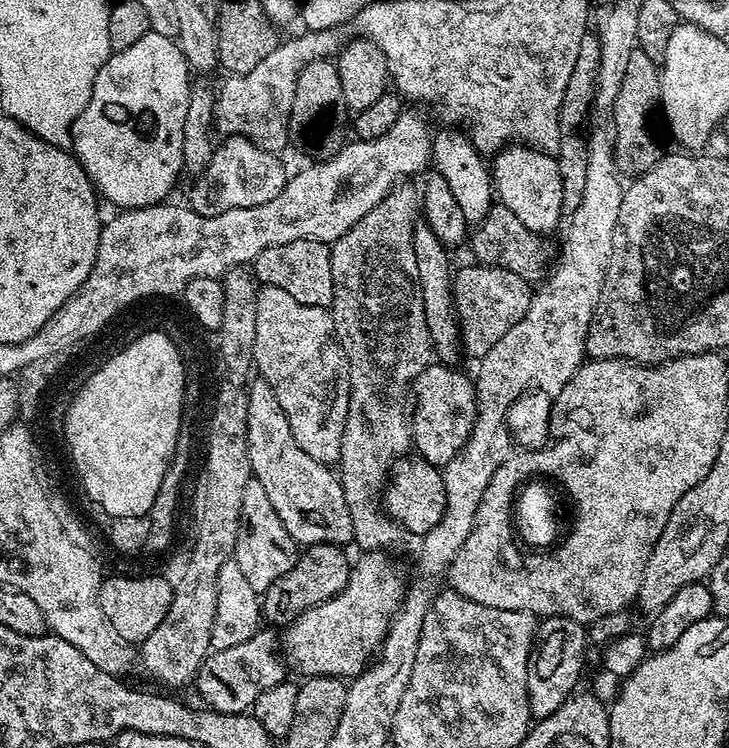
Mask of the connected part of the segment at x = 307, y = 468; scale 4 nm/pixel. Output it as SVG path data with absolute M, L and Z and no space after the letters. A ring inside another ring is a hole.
M256 378L252 385L247 385L249 406L248 440L249 460L252 475L262 482L266 489L266 498L270 498L270 506L278 510L278 518L282 518L282 526L286 526L297 545L339 544L348 546L353 543L350 510L346 506L344 491L340 485L339 475L329 465L314 462L298 442L294 442L294 434L290 434L290 422L286 422L286 414L282 414L282 406L278 406L278 398L274 398L274 390L266 381Z

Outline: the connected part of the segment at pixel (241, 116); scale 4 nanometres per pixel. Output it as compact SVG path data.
M332 30L305 31L304 36L296 36L285 44L283 41L262 62L258 62L258 66L254 66L250 74L229 75L220 92L218 88L214 113L215 127L220 127L228 136L245 136L267 152L283 153L283 148L290 144L289 124L300 71L310 61L331 57L337 51L336 34Z

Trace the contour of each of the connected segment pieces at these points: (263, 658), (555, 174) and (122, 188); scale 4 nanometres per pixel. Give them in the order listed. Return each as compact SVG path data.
M267 630L255 632L246 642L230 646L230 650L209 651L196 672L194 687L209 709L216 712L247 713L253 702L270 686L285 683L286 661L278 647L278 636Z
M508 146L497 152L500 153L496 156L496 164L494 160L490 171L499 203L514 210L514 218L531 232L554 231L560 224L560 215L566 212L559 163L549 153L531 146Z
M151 30L140 38L138 42L134 42L134 46L130 46L121 52L113 52L102 66L102 70L94 82L94 90L86 110L82 110L82 114L72 124L72 143L70 148L76 159L79 160L80 165L86 170L86 174L92 179L92 187L96 189L103 199L105 196L110 203L117 204L117 209L145 208L151 204L165 203L171 197L168 195L171 194L172 187L176 184L176 179L182 176L184 166L182 142L184 141L184 127L186 126L186 110L194 87L193 81L188 81L188 76L190 76L188 62L183 56L177 41L172 36L163 36Z

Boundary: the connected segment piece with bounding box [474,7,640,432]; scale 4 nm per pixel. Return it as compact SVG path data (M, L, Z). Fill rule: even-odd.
M616 8L608 16L608 21L598 29L600 37L600 69L596 75L596 95L590 105L590 124L592 129L586 136L586 165L584 167L584 197L571 213L572 225L568 228L568 241L560 252L560 261L555 261L550 275L535 289L530 310L519 322L506 332L487 354L479 359L480 377L475 377L476 392L484 392L484 432L496 424L496 428L508 429L507 418L500 420L500 412L507 412L514 403L512 396L519 398L516 392L523 395L527 392L555 393L564 388L580 365L585 363L584 347L588 341L588 331L592 319L596 316L596 304L600 300L600 291L604 285L604 276L608 273L608 263L612 257L612 248L616 244L618 231L618 214L622 210L622 198L625 185L620 185L620 176L616 173L616 160L612 155L618 152L615 130L612 125L612 108L622 87L625 77L626 62L640 43L638 34L640 17L637 9Z

